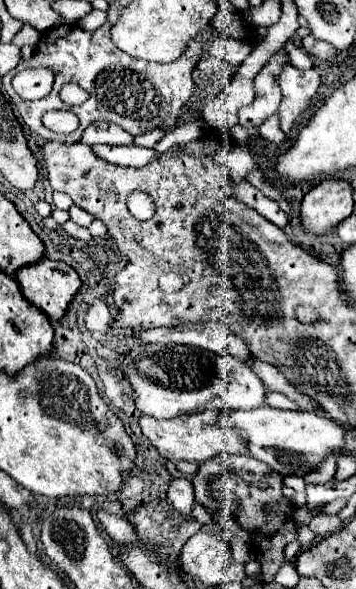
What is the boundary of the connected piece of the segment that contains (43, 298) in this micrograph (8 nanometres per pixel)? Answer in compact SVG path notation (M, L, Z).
M43 257L41 261L17 271L17 281L19 281L21 291L27 297L27 301L31 301L37 309L41 309L47 317L51 317L55 321L63 319L71 301L75 299L75 295L81 289L81 279L79 279L79 275L75 273L73 267L69 267L67 263L51 261L47 257Z

